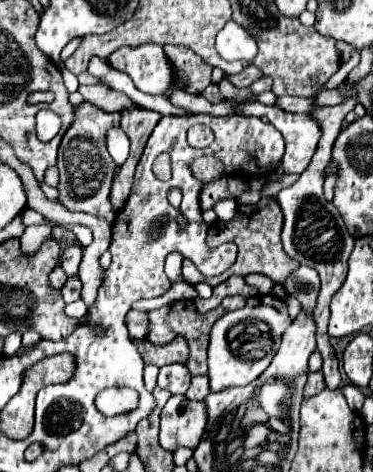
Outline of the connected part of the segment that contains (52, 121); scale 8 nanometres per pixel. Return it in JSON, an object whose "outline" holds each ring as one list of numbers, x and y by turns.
{"outline":[[42,109,36,115,36,133,37,137,43,142,54,139,60,131,62,123,57,114,49,109]]}

